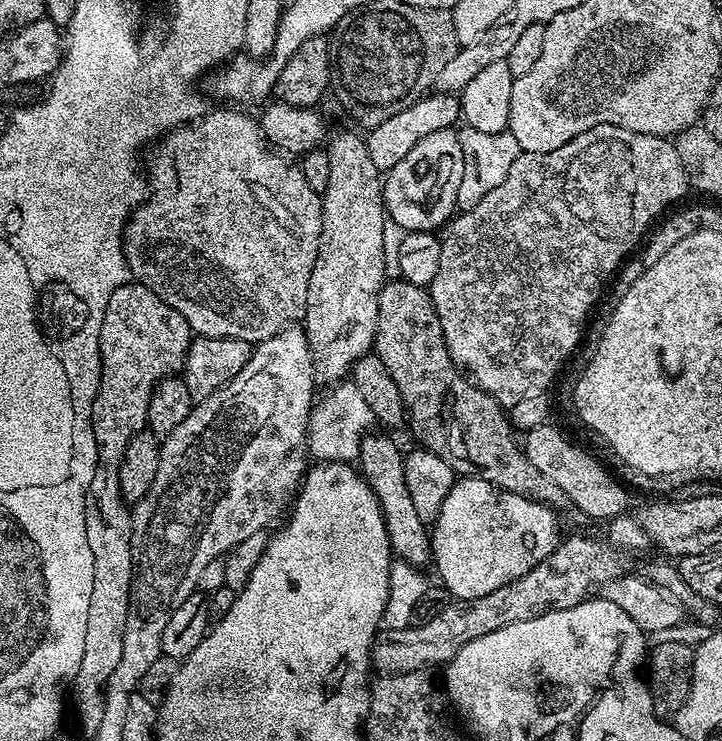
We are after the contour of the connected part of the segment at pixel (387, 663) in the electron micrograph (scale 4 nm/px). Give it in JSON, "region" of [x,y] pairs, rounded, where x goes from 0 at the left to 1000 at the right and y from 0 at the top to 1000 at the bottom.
{"region":[[[792,723],[787,740],[777,738],[759,754],[740,764],[723,780],[690,791],[668,807],[652,812],[627,814],[627,821],[605,825],[594,837],[578,841],[557,850],[528,852],[512,876],[512,896],[522,908],[533,912],[558,907],[598,904],[602,896],[619,897],[657,861],[684,856],[712,839],[729,839],[758,826],[771,826],[801,818],[816,803],[814,799],[842,783],[860,776],[859,750],[852,740],[825,723]]]}

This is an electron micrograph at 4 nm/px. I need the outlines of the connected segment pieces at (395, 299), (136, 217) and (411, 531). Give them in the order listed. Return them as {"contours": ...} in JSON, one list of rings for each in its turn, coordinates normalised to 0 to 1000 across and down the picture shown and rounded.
{"contours":[[[[557,375],[532,383],[524,402],[518,479],[535,494],[535,499],[540,499],[540,507],[550,517],[564,565],[565,561],[571,565],[571,578],[582,587],[580,598],[612,617],[626,630],[627,637],[639,644],[655,642],[672,648],[694,664],[727,669],[747,680],[756,680],[766,688],[788,684],[785,667],[762,645],[756,645],[756,641],[734,623],[724,603],[712,596],[712,579],[705,557],[683,534],[673,532],[673,526],[654,517],[623,483],[593,389],[564,383]]],[[[321,143],[305,144],[310,146],[299,146],[295,151],[284,150],[276,159],[262,162],[237,174],[215,196],[217,200],[212,202],[211,217],[205,221],[205,254],[211,260],[206,262],[205,271],[190,286],[187,282],[173,301],[169,320],[172,347],[177,355],[181,377],[190,383],[202,386],[213,397],[219,397],[219,402],[224,402],[224,408],[230,408],[241,418],[247,418],[247,424],[252,424],[252,429],[258,429],[258,435],[271,453],[330,456],[353,467],[360,460],[385,451],[406,435],[414,433],[421,425],[429,370],[440,344],[442,317],[446,316],[447,273],[445,260],[435,258],[429,246],[424,246],[420,225],[410,223],[409,227],[399,217],[403,215],[398,209],[374,198],[353,155],[349,158],[342,157],[338,151],[325,151],[321,147],[325,144]]],[[[506,587],[499,595],[496,632],[524,672],[544,746],[564,761],[597,762],[600,753],[596,713],[584,699],[579,699],[579,688],[573,688],[573,677],[568,673],[568,661],[562,661],[560,610],[540,590],[515,587]]]]}

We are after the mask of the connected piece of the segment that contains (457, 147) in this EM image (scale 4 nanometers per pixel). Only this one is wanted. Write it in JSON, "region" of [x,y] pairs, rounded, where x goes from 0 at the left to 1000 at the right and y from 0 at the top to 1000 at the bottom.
{"region":[[[626,173],[601,175],[601,181],[590,181],[568,208],[557,219],[560,227],[560,294],[557,304],[561,313],[604,313],[614,309],[627,296],[633,285],[632,269],[641,235],[641,202],[634,182]]]}

